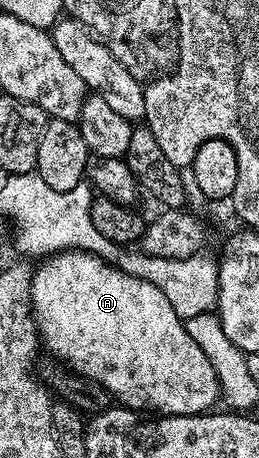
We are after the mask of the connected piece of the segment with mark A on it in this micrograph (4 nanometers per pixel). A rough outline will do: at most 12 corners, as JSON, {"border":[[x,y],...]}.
{"border":[[46,255],[40,343],[142,414],[200,416],[219,378],[159,287]]}

